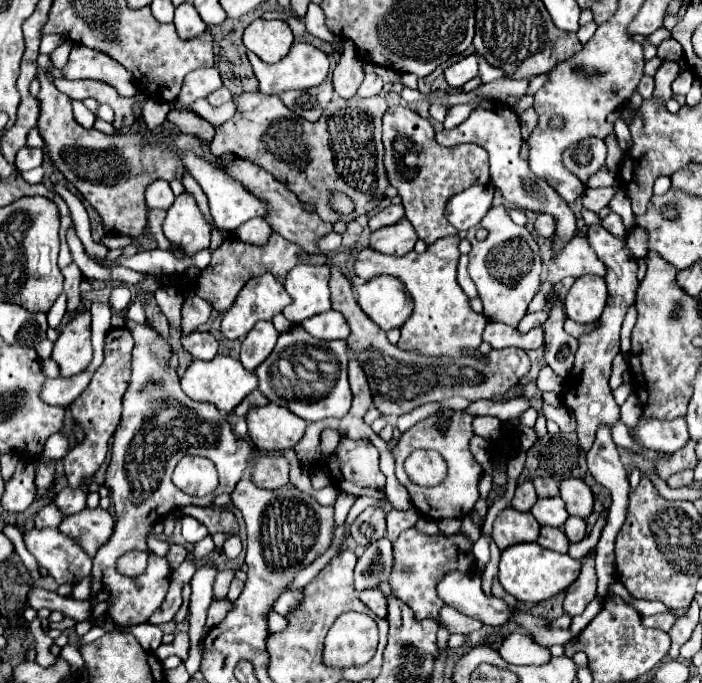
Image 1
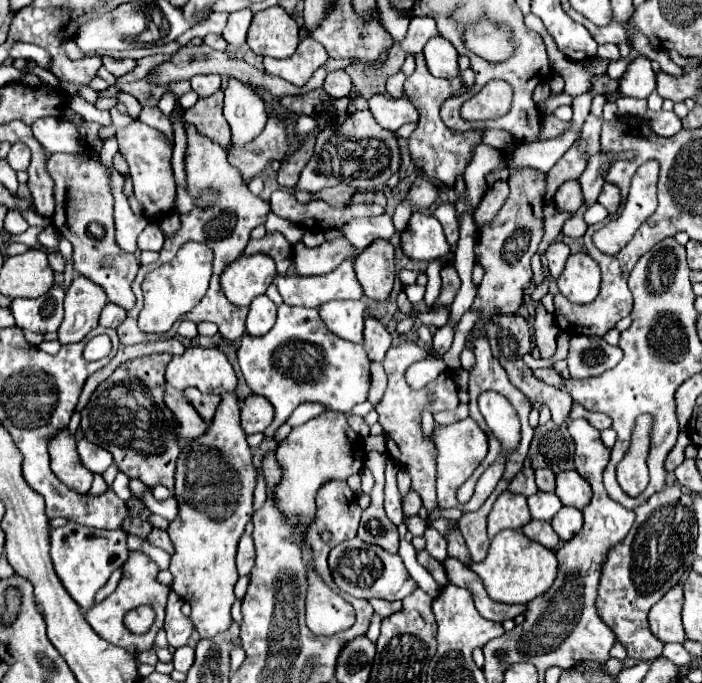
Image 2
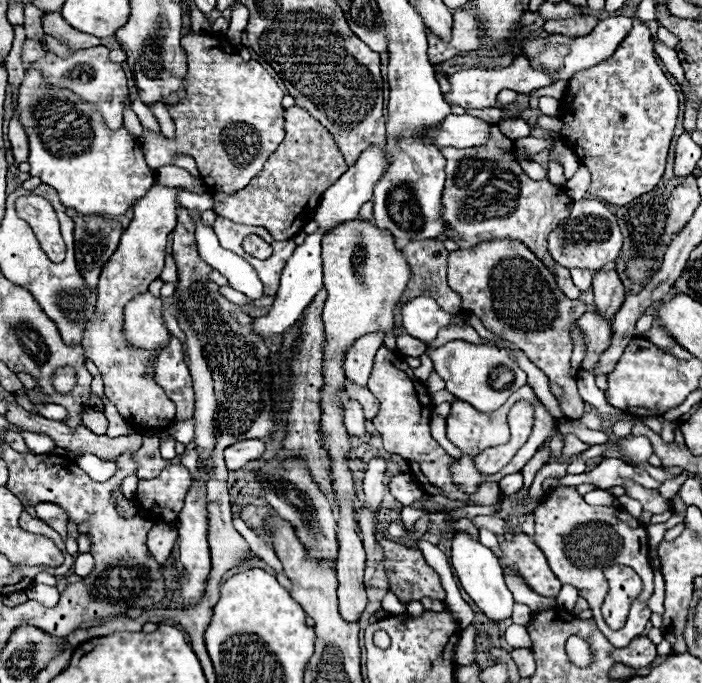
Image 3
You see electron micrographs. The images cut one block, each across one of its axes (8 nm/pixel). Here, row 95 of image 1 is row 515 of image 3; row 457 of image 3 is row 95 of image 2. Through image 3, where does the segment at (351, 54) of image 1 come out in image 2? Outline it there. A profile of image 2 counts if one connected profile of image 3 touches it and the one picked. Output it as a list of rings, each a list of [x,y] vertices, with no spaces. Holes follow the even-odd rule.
[[[336,70],[336,72],[330,72],[326,76],[322,88],[332,98],[344,98],[344,96],[352,94],[352,80],[344,70]]]

